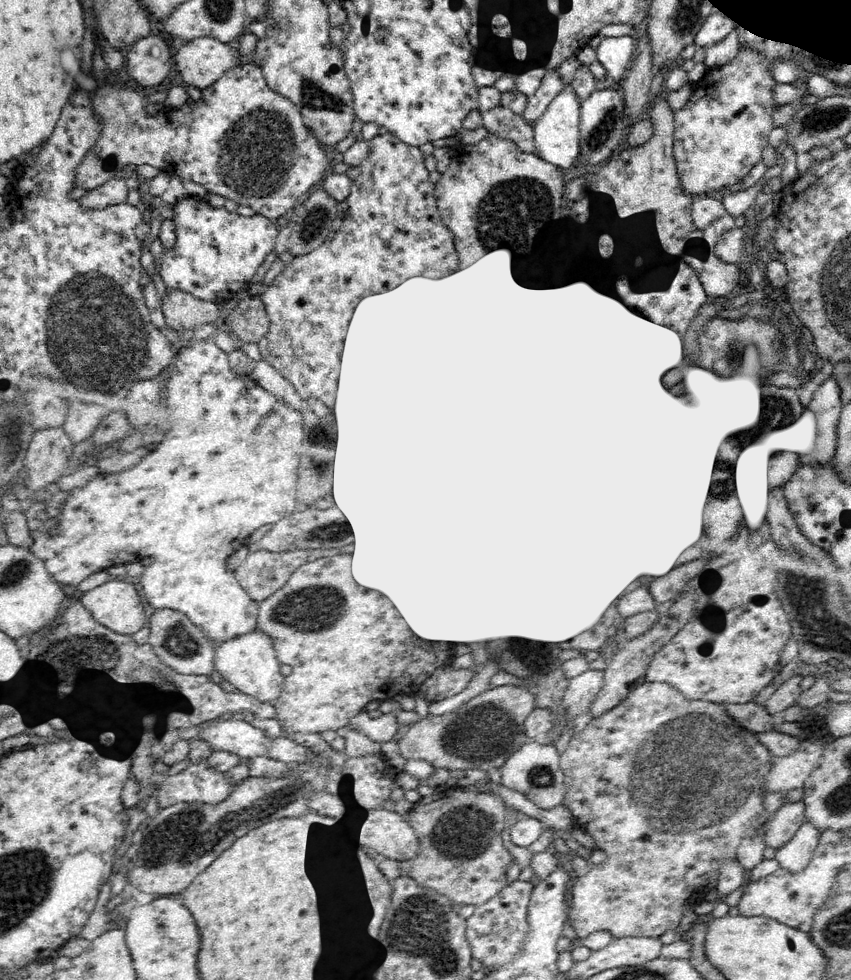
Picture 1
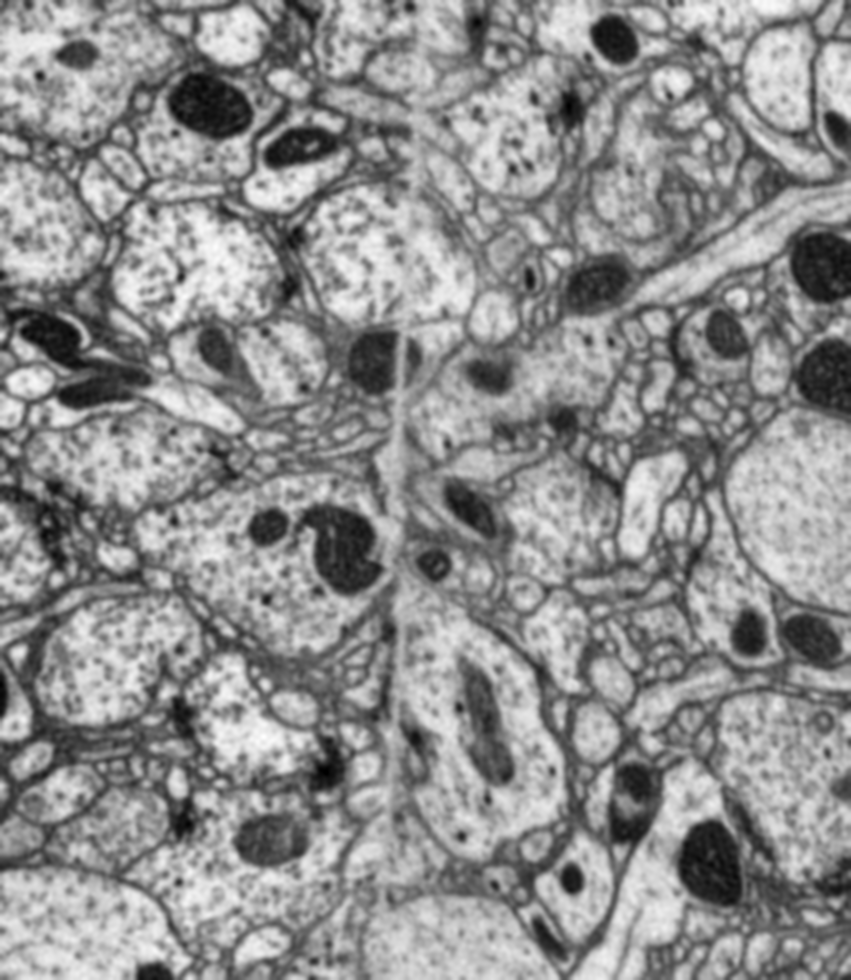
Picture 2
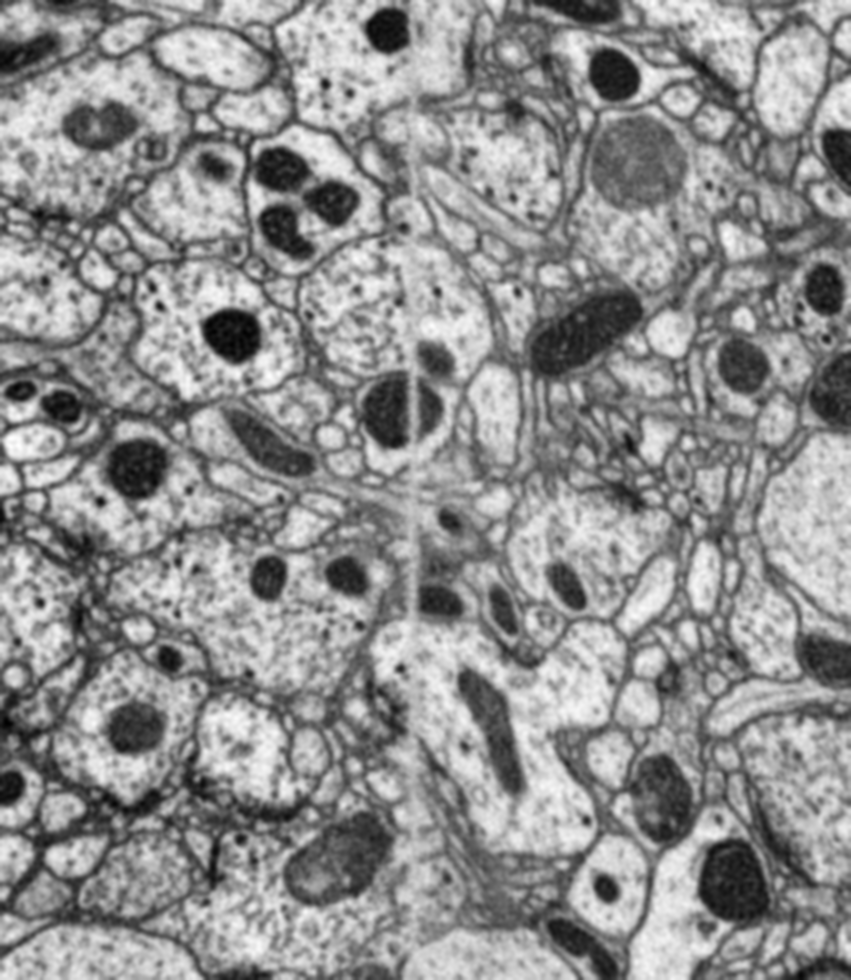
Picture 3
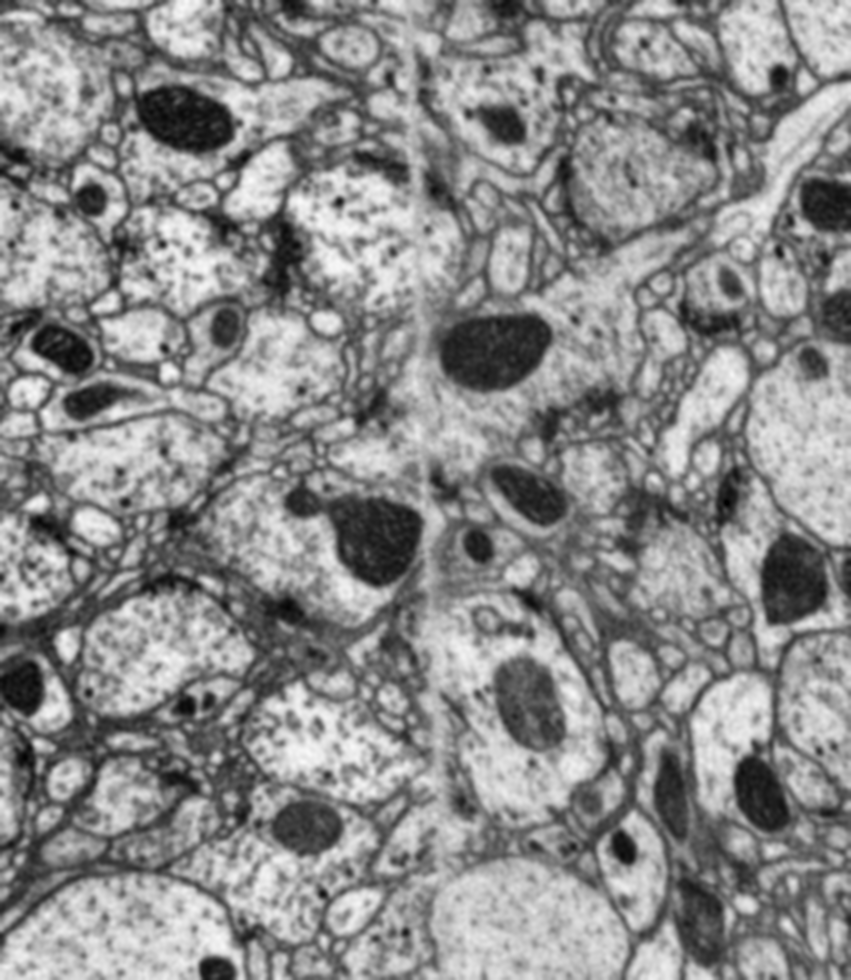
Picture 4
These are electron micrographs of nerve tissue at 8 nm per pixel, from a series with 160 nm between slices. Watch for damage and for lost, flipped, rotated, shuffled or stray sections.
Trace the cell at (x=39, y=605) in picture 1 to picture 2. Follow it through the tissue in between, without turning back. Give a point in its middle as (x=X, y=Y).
(x=580, y=886)

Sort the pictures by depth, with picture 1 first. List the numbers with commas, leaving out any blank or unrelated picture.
1, 3, 2, 4

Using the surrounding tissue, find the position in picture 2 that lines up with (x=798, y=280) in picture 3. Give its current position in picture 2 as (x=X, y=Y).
(x=793, y=260)

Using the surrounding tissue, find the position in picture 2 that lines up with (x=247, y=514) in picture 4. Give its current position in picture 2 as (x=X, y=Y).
(x=228, y=523)

